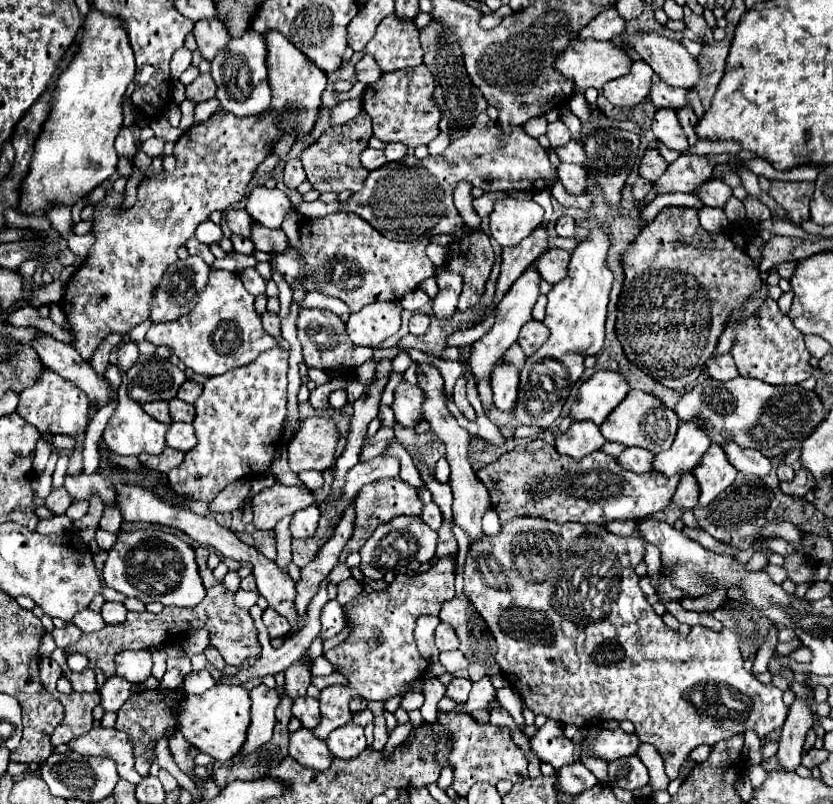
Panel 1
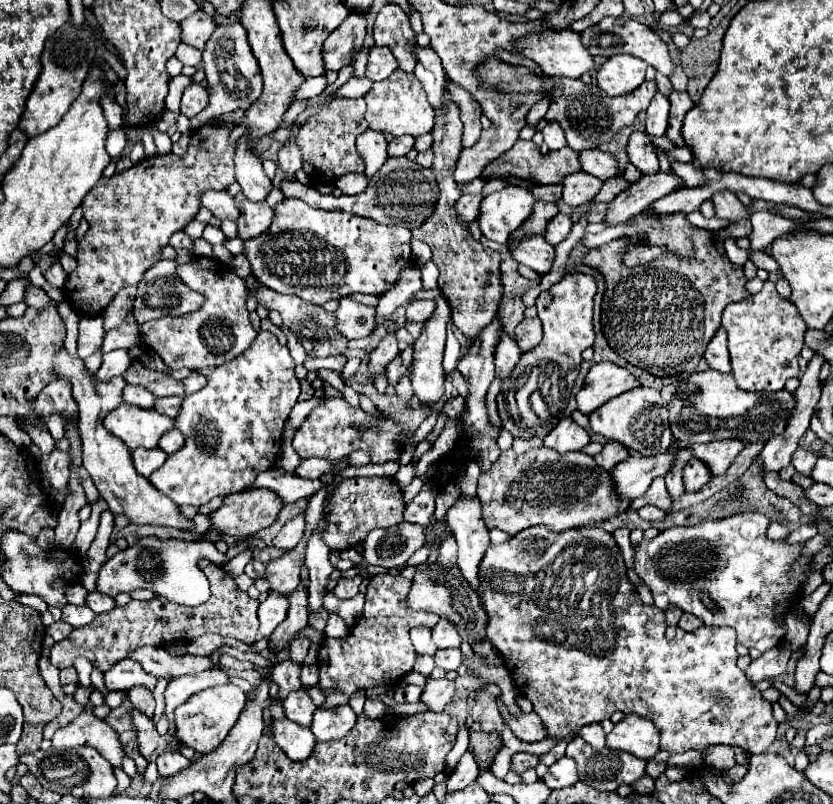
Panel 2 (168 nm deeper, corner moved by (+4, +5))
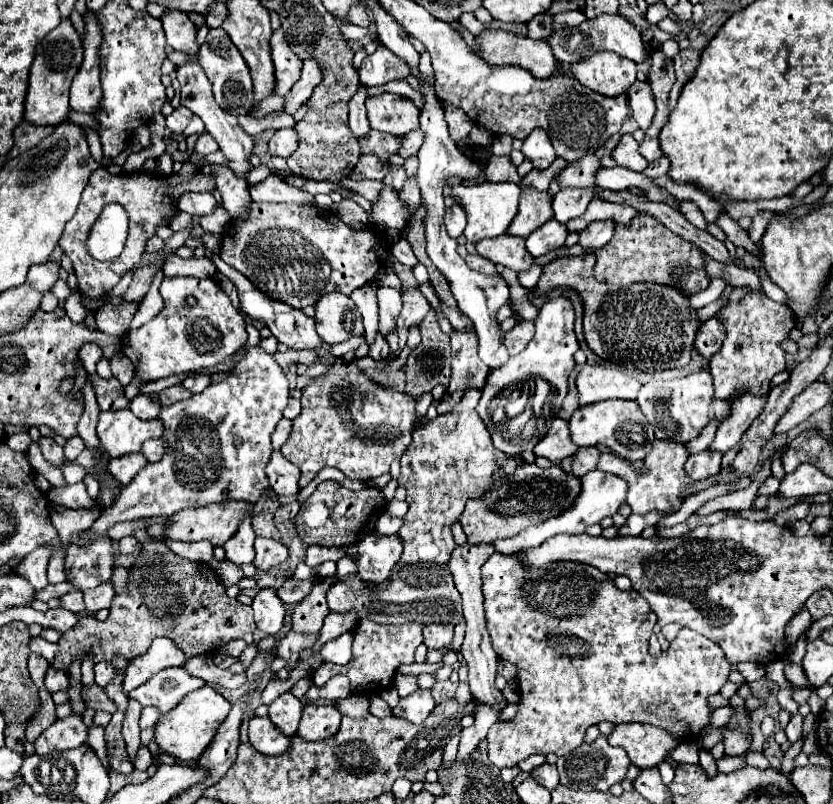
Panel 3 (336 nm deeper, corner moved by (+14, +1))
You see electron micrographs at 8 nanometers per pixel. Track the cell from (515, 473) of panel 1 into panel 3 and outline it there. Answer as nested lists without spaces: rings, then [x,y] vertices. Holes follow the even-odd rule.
[[[524,464],[516,470],[514,478],[502,484],[494,494],[484,500],[466,502],[466,510],[460,516],[460,524],[464,534],[468,536],[468,544],[494,542],[498,538],[512,538],[526,526],[544,522],[562,514],[566,508],[574,504],[580,492],[580,480],[576,476],[566,474],[558,464],[552,468],[540,468],[536,464]]]

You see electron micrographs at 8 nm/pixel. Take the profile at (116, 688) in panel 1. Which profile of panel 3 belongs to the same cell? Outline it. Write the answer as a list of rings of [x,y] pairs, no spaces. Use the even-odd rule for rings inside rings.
[[[98,662],[94,666],[94,672],[96,672],[96,684],[102,686],[102,688],[114,678],[114,666],[112,666],[112,662]]]

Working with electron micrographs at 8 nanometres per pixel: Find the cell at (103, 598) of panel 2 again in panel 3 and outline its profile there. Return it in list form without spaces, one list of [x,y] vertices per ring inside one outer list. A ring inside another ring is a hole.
[[[74,590],[74,592],[68,592],[64,596],[60,596],[60,606],[74,612],[74,614],[82,614],[84,612],[84,600],[82,600],[82,592],[80,590]]]

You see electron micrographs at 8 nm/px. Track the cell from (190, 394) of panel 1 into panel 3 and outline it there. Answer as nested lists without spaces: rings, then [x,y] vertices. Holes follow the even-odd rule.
[[[190,374],[182,380],[182,386],[186,386],[186,390],[190,390],[192,394],[198,394],[204,388],[208,388],[210,382],[212,382],[212,376],[208,374]]]

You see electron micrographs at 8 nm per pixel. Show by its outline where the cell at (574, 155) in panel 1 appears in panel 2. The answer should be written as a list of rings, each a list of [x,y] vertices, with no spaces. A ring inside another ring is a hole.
[[[598,148],[580,150],[578,152],[578,162],[580,162],[584,172],[588,172],[588,174],[592,174],[596,178],[602,178],[602,180],[612,178],[616,174],[616,170],[618,170],[614,156],[608,154],[608,152],[602,152]]]

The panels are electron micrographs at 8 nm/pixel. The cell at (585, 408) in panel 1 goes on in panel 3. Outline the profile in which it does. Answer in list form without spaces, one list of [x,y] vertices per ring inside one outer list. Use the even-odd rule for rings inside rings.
[[[603,364],[584,365],[576,378],[580,406],[594,404],[608,398],[622,398],[622,400],[636,400],[638,390],[642,384],[628,376],[623,369],[604,366]]]

